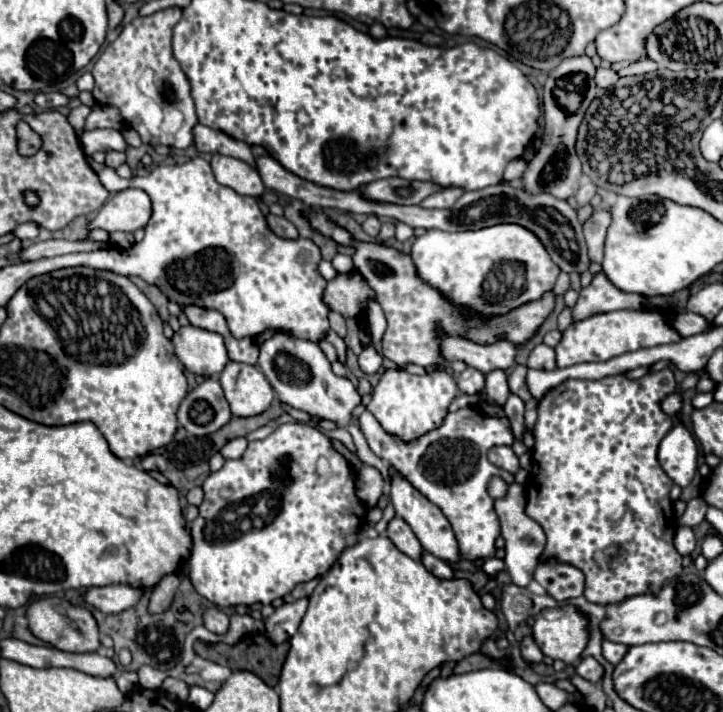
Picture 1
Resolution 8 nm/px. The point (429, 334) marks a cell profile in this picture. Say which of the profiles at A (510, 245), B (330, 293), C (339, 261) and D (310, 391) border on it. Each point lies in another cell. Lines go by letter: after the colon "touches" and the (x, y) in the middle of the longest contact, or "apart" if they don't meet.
A: touches (438, 290)
B: touches (367, 282)
C: touches (352, 263)
D: apart

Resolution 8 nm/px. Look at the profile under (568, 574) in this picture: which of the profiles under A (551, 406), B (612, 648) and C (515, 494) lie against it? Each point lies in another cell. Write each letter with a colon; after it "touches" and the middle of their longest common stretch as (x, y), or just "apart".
A: touches (572, 565)
B: apart
C: touches (534, 569)

